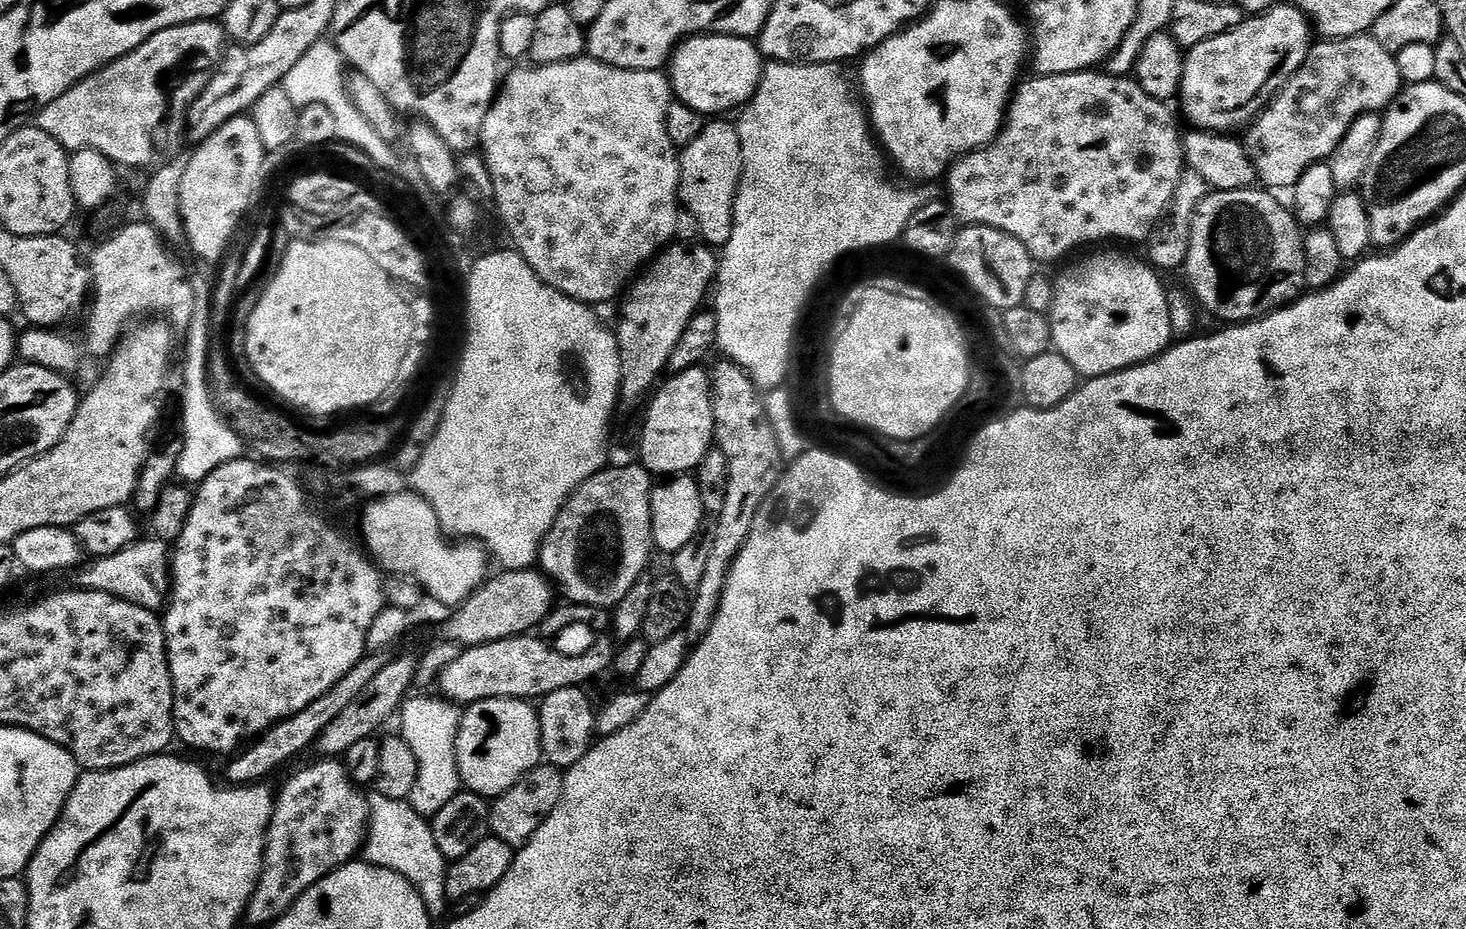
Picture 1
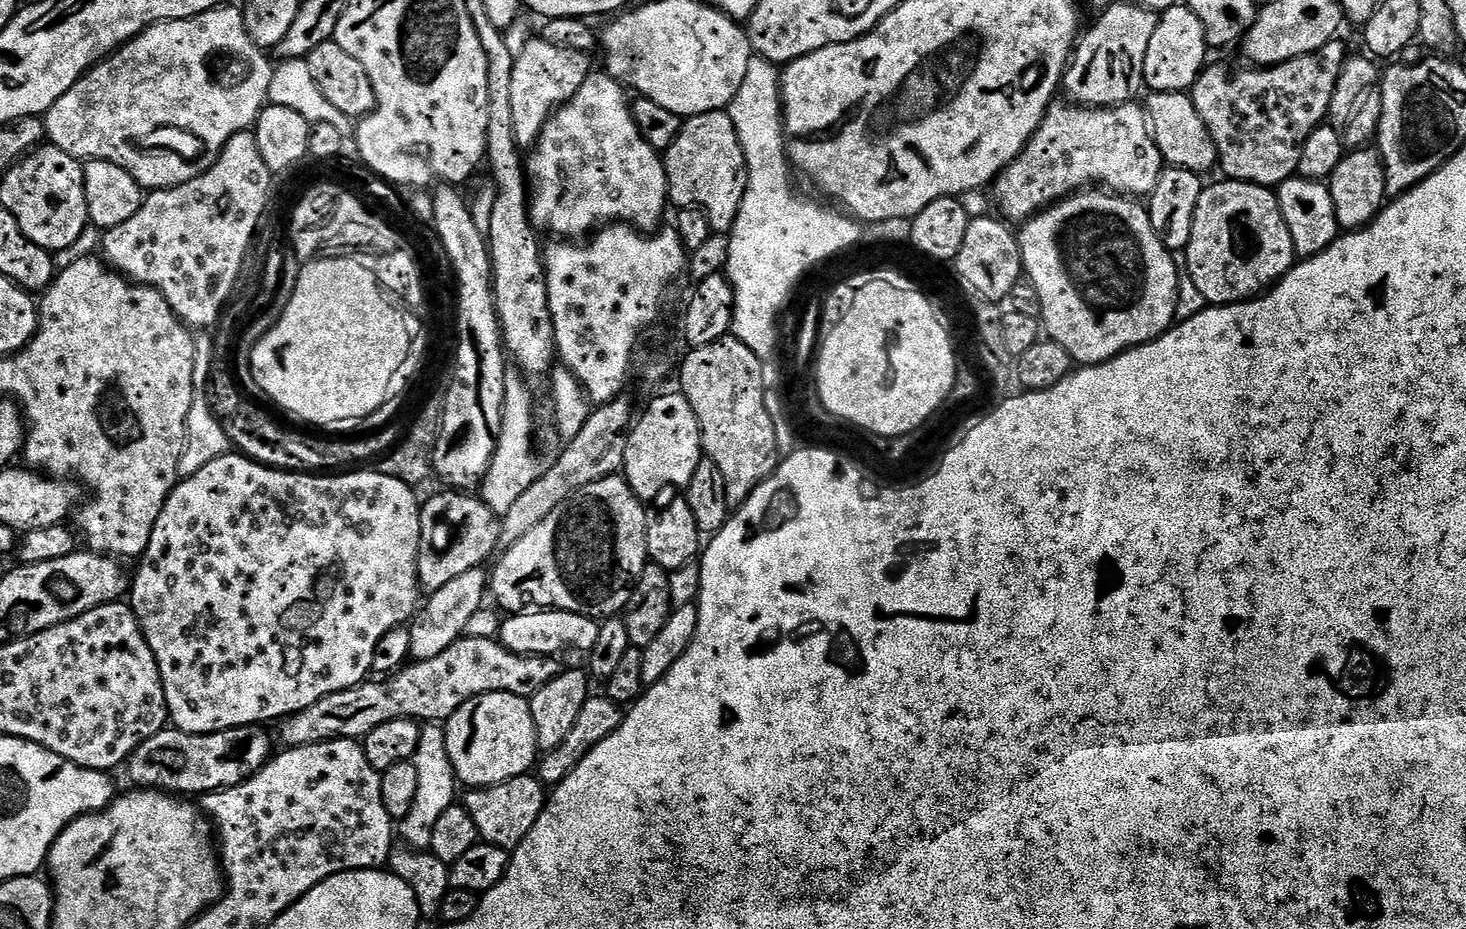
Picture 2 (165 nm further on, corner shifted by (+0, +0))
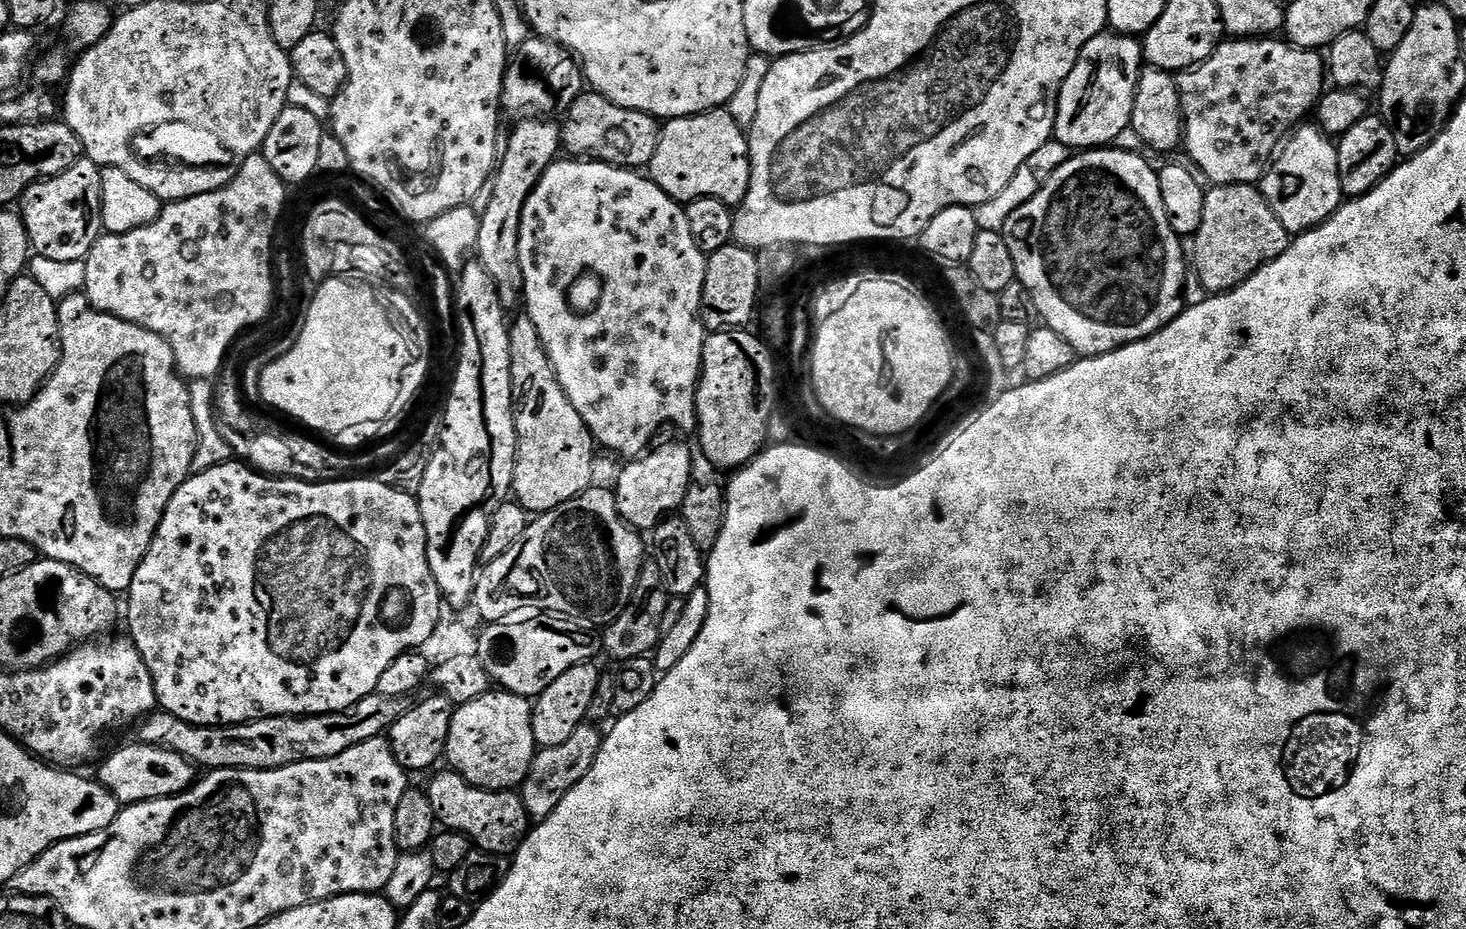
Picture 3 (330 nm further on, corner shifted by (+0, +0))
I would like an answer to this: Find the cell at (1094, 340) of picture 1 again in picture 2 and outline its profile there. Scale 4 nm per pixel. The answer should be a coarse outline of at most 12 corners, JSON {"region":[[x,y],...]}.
{"region":[[1139,199],[1019,229],[1047,339],[1104,364],[1173,327],[1178,261]]}

